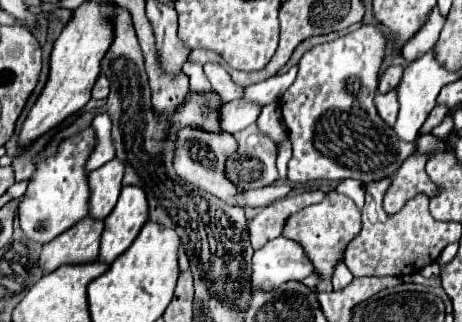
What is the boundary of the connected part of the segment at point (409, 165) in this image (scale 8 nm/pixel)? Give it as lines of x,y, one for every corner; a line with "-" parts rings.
409,156
403,162
401,170
395,174
393,184
385,196
385,210
389,214
399,212
401,206
419,192
433,196
435,184
425,174
425,162
427,162
427,156

